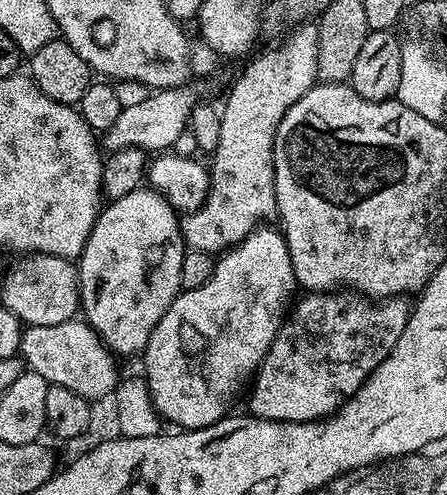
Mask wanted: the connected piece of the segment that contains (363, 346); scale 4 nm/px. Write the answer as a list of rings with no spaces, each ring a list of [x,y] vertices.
[[[312,291],[304,295],[297,305],[295,302],[290,316],[280,326],[278,335],[255,371],[247,394],[247,412],[267,421],[322,421],[333,416],[386,360],[402,331],[406,331],[408,317],[412,313],[412,305],[406,302],[404,297],[365,299],[344,291]]]

